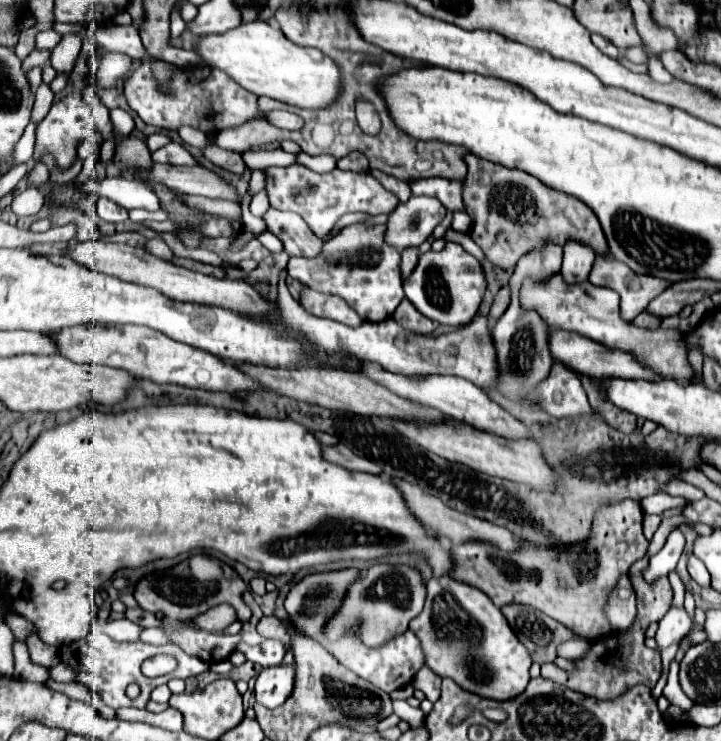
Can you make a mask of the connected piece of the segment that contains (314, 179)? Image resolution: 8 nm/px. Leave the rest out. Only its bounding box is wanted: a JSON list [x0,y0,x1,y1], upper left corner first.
[264,164,398,238]

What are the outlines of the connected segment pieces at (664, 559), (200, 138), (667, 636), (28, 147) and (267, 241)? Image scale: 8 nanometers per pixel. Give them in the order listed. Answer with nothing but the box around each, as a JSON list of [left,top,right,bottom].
[[642,530,684,584],[176,126,206,148],[656,608,692,650],[14,124,38,164],[258,232,284,252]]

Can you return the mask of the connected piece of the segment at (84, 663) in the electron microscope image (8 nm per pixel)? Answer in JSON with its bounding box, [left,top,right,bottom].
[76,620,208,708]

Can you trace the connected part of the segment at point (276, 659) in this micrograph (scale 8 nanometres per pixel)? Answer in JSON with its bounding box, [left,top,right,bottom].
[246,640,284,668]

